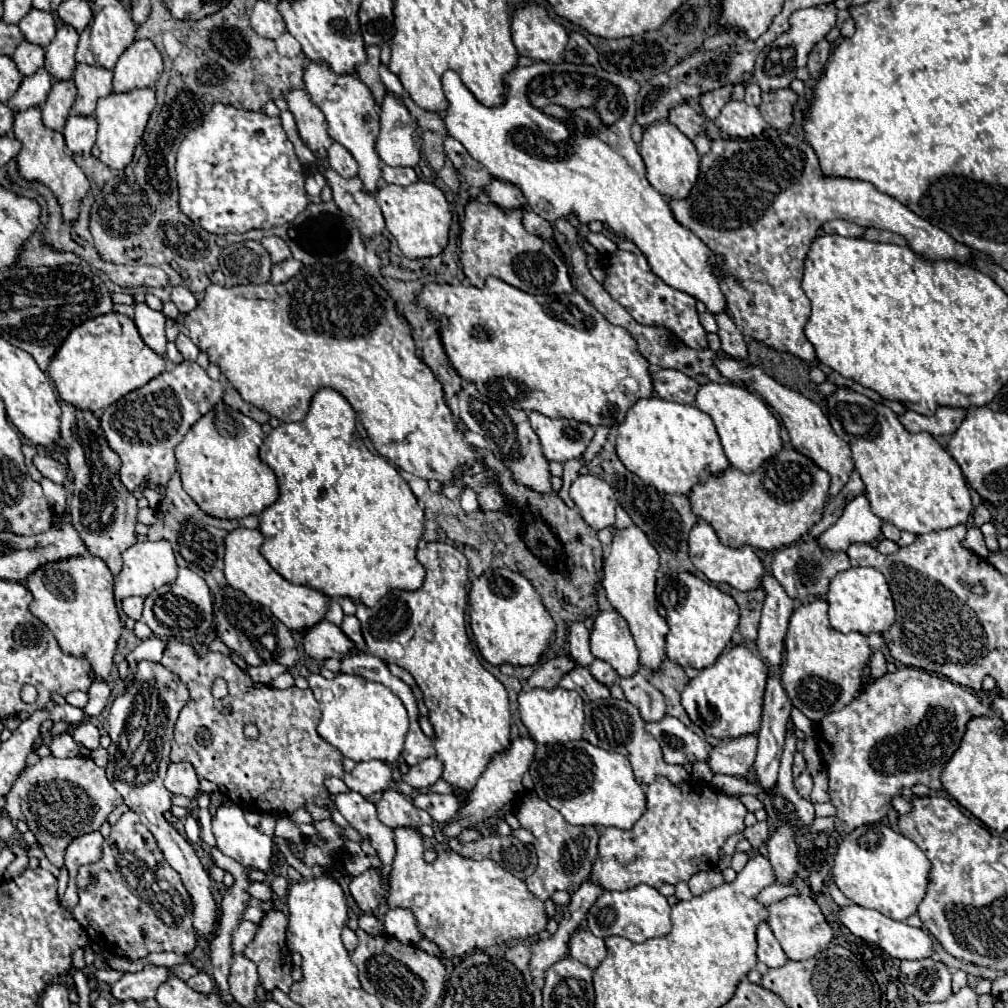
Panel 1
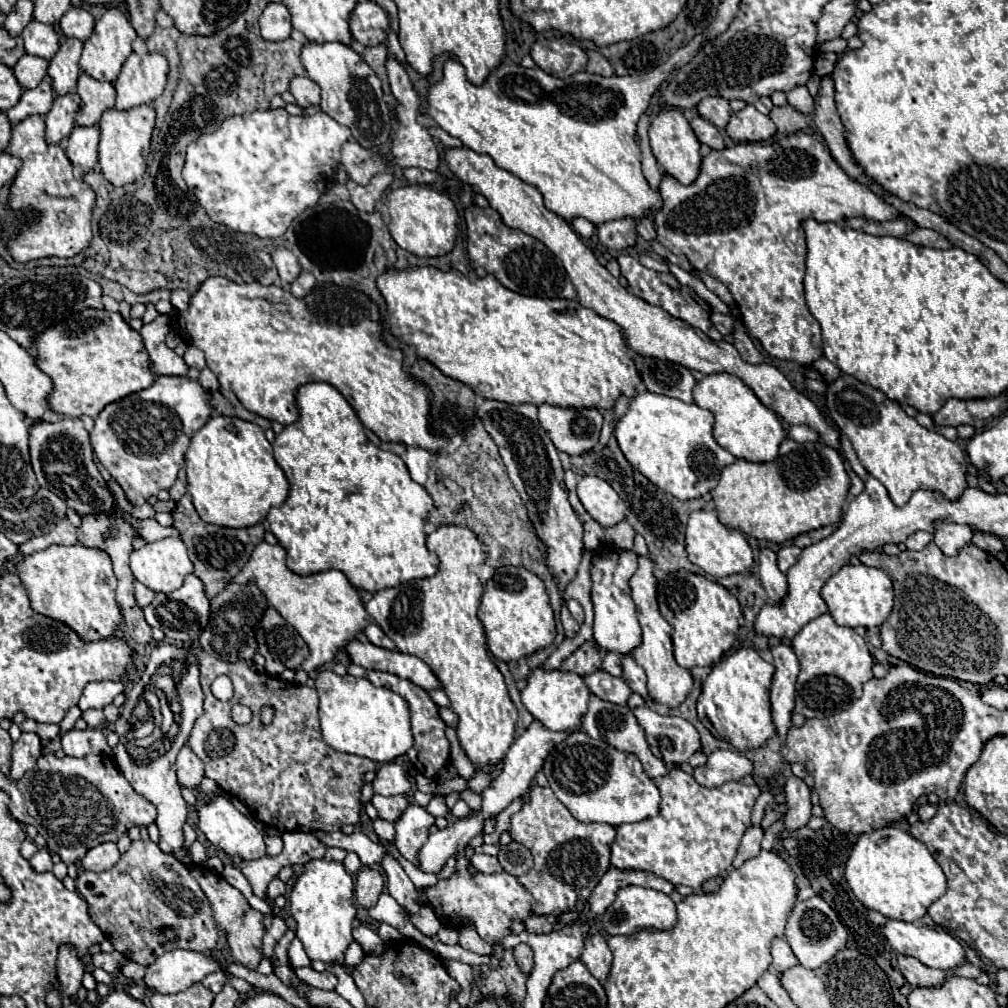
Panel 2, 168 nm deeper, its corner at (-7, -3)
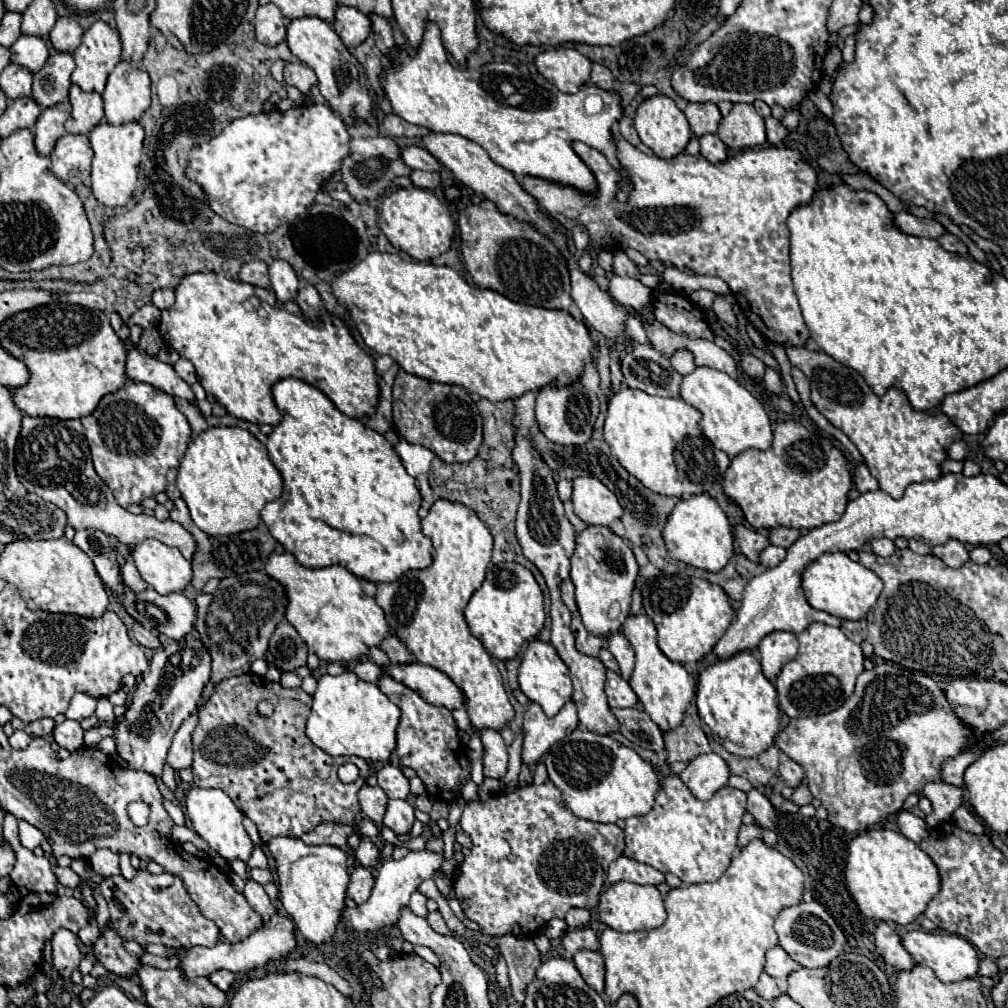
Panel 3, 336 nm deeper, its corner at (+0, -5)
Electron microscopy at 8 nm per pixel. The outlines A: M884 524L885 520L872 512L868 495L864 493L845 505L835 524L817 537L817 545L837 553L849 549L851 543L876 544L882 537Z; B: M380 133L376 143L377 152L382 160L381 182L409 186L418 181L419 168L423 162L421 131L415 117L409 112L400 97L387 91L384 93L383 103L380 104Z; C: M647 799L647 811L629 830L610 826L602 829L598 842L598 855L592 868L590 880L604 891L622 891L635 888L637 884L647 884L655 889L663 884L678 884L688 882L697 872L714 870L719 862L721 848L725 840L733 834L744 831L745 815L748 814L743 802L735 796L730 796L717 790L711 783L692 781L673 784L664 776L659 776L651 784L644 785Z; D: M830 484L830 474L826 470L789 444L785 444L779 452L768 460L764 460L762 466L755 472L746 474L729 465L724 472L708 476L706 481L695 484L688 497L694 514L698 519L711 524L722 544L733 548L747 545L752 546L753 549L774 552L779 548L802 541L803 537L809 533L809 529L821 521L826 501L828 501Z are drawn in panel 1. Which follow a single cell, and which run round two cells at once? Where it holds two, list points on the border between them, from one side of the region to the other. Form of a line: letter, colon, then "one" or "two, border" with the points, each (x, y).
A: one
B: two, border (383, 164), (413, 166), (416, 168)
C: one
D: one

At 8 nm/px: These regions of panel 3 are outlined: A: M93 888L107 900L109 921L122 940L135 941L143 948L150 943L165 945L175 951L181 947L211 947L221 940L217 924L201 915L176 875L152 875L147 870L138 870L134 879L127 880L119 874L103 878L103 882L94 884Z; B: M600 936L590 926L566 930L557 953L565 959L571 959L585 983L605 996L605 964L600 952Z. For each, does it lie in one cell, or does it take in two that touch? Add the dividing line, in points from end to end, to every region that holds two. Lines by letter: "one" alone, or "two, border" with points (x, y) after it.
A: one
B: two, border (599, 952), (597, 950), (583, 949), (572, 960)

